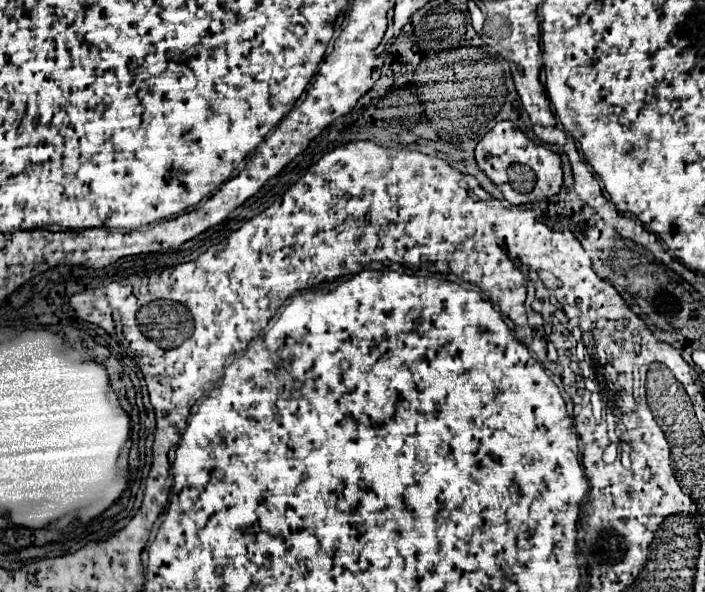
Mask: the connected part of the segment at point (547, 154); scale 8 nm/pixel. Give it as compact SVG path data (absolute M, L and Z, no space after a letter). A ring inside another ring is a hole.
M500 121L496 123L476 145L476 161L478 161L478 167L498 185L498 187L506 187L506 189L500 189L504 193L504 199L512 205L522 205L522 203L532 203L532 201L540 201L540 199L546 199L546 197L552 197L560 191L562 187L562 167L560 167L560 155L546 149L544 145L538 145L534 141L530 141L514 123L510 121ZM510 163L524 163L528 165L534 173L536 173L536 185L530 193L516 193L510 185L508 185L508 179L506 179L506 167Z

